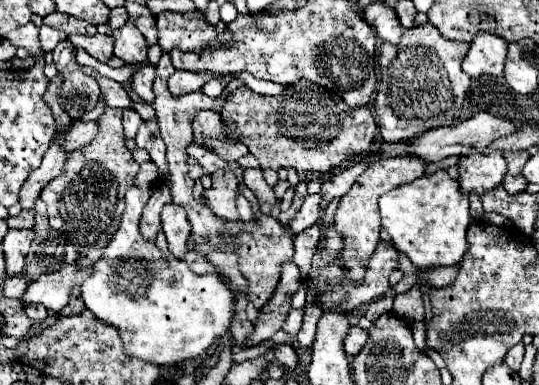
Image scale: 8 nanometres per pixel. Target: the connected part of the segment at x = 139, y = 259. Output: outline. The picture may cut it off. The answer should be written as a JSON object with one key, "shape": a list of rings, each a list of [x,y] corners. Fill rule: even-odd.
{"shape":[[[152,160],[140,164],[140,172],[134,178],[134,186],[128,188],[124,196],[126,210],[122,214],[120,228],[116,230],[102,258],[92,264],[92,274],[88,280],[80,284],[80,292],[86,308],[96,318],[118,330],[124,342],[126,356],[142,358],[158,366],[176,366],[184,360],[208,354],[212,342],[230,332],[230,318],[232,318],[236,290],[246,290],[248,282],[244,282],[244,276],[240,276],[240,270],[236,266],[236,254],[226,254],[220,250],[210,252],[207,258],[210,265],[215,268],[215,273],[198,276],[184,261],[160,252],[154,242],[142,238],[138,224],[142,218],[142,210],[148,202],[148,196],[152,196],[158,182],[160,182],[158,166]]]}

